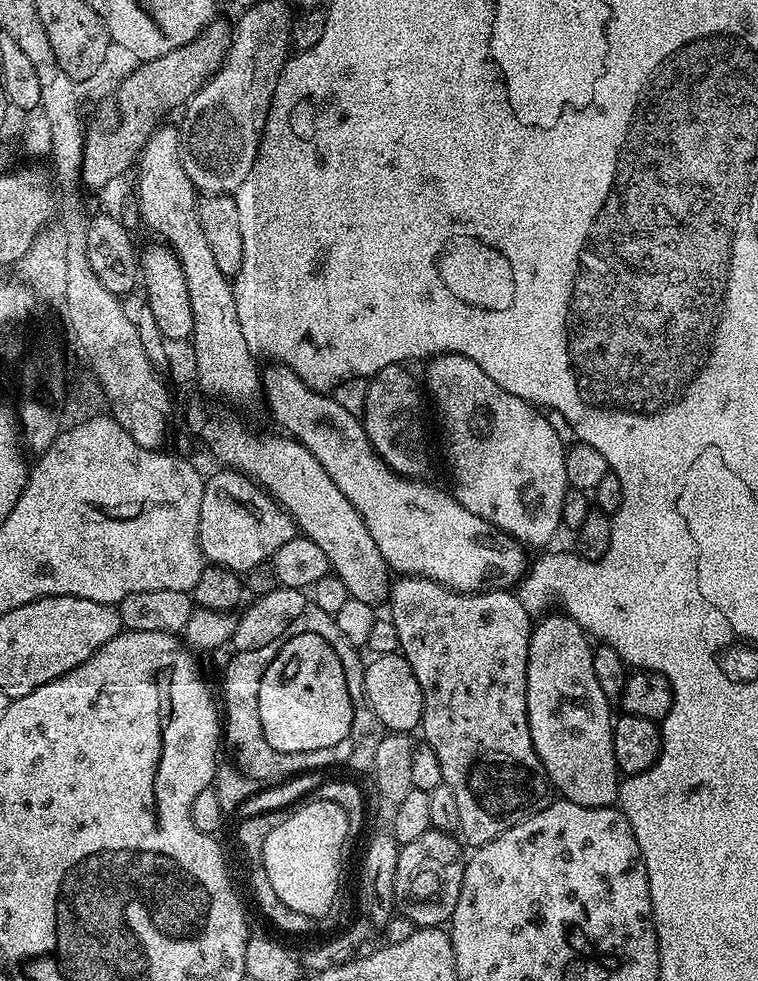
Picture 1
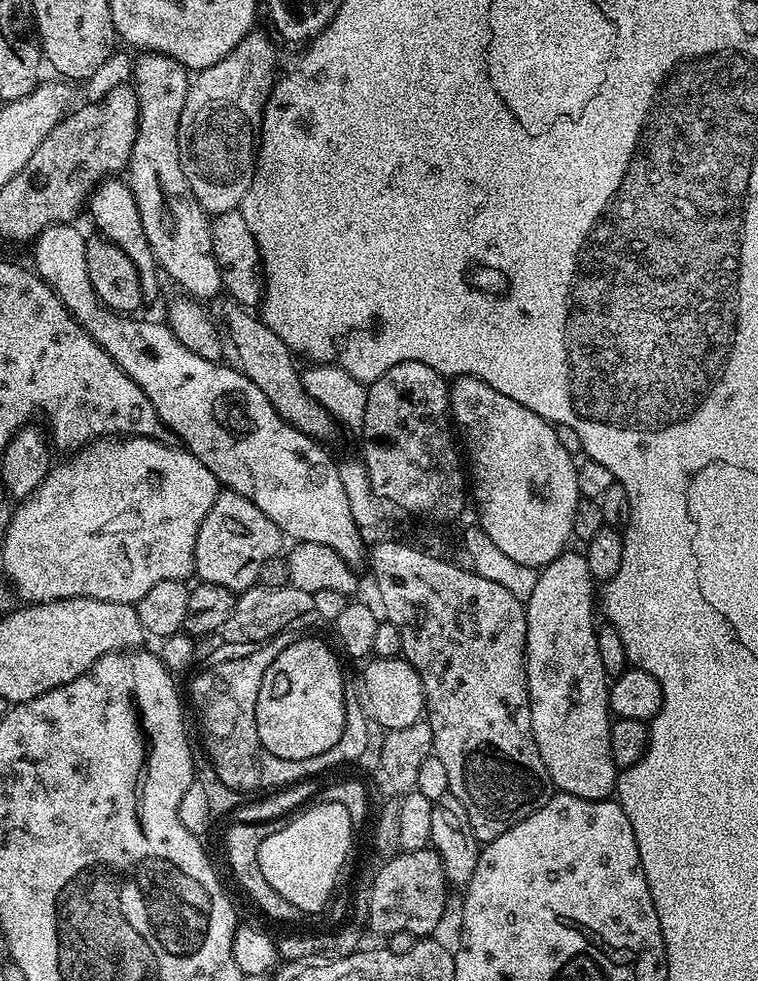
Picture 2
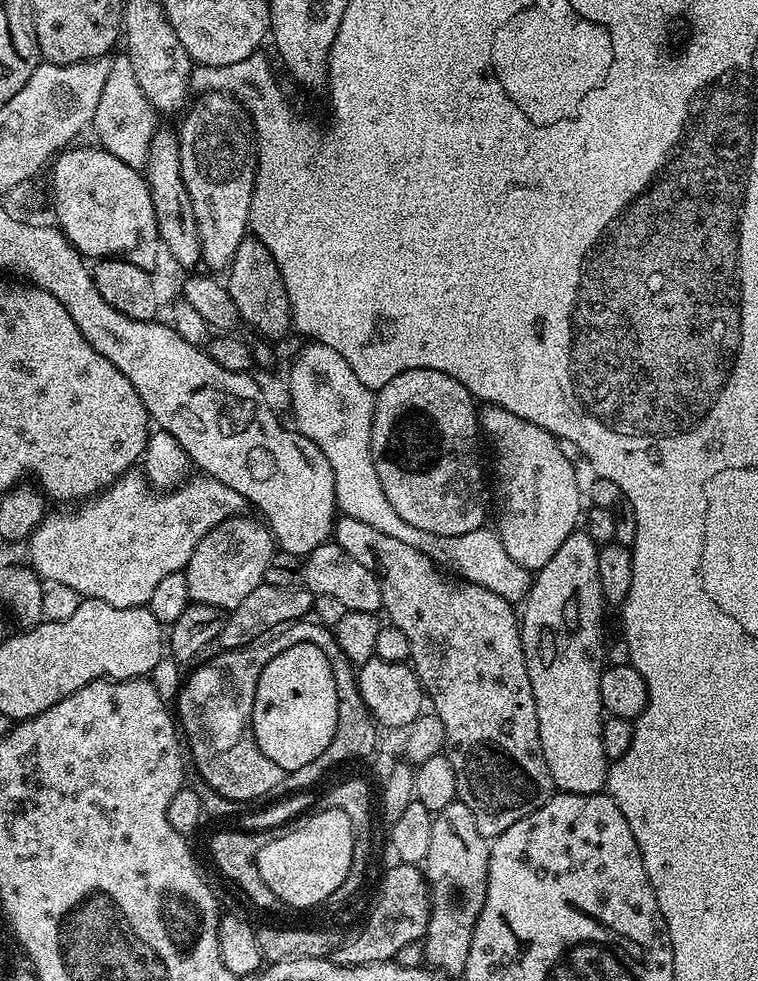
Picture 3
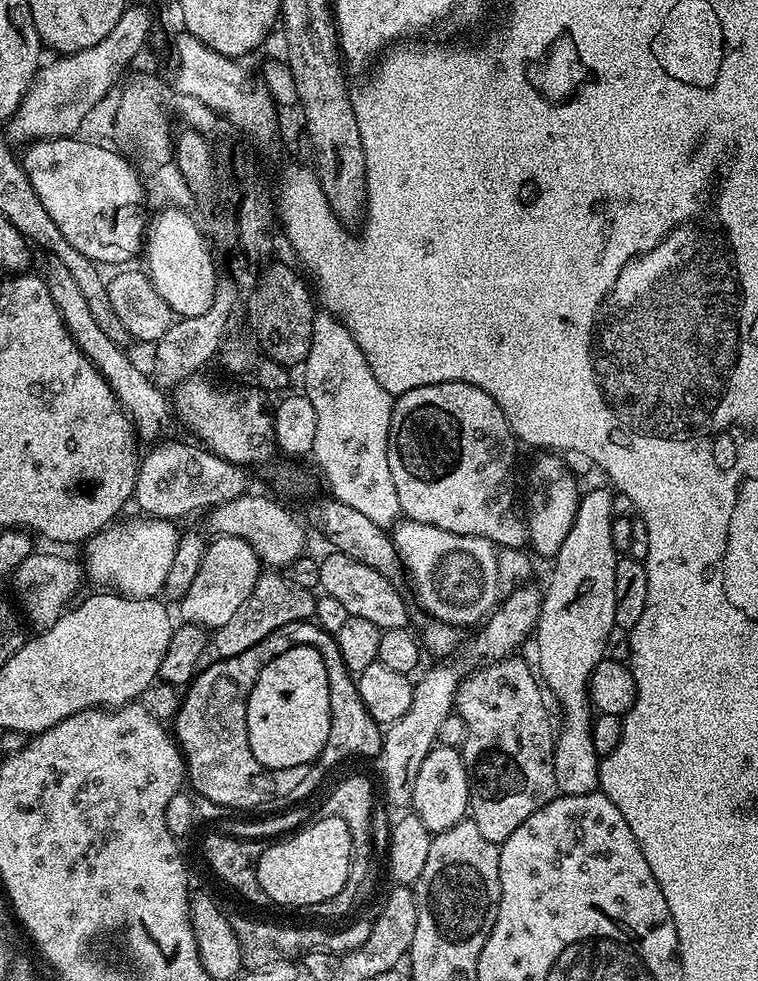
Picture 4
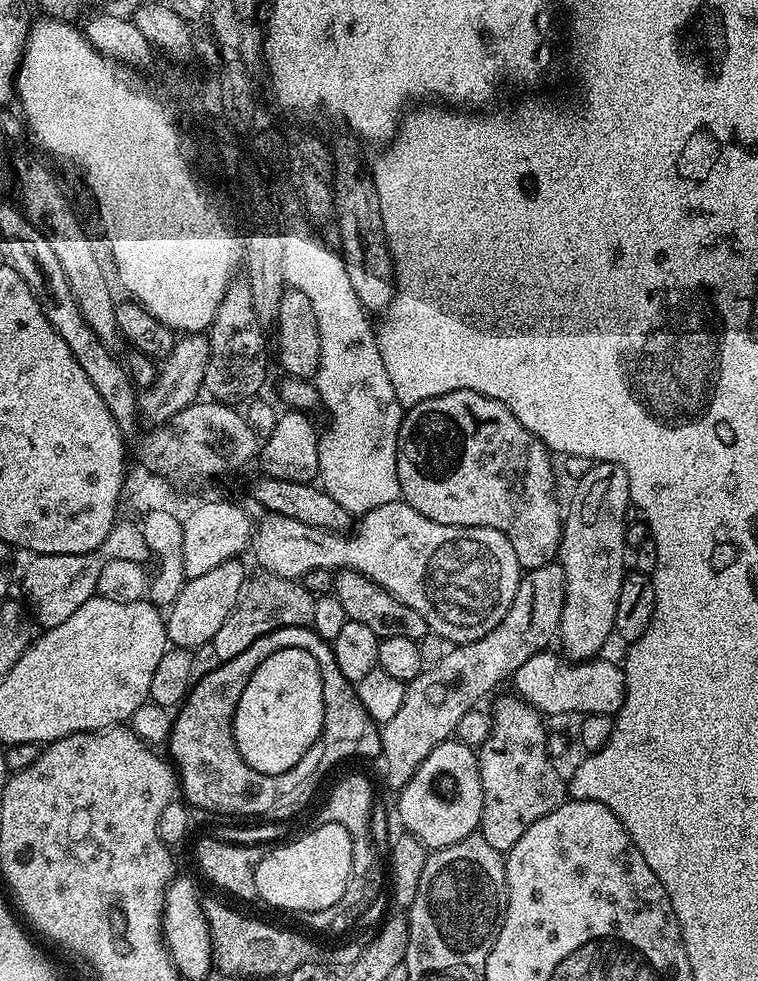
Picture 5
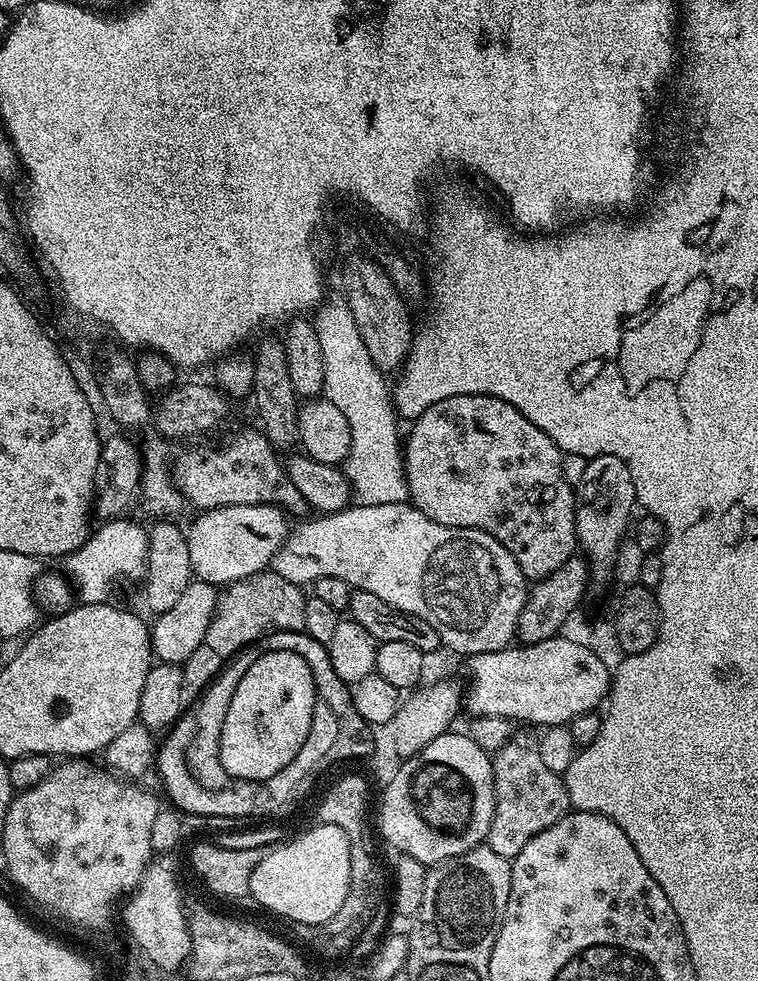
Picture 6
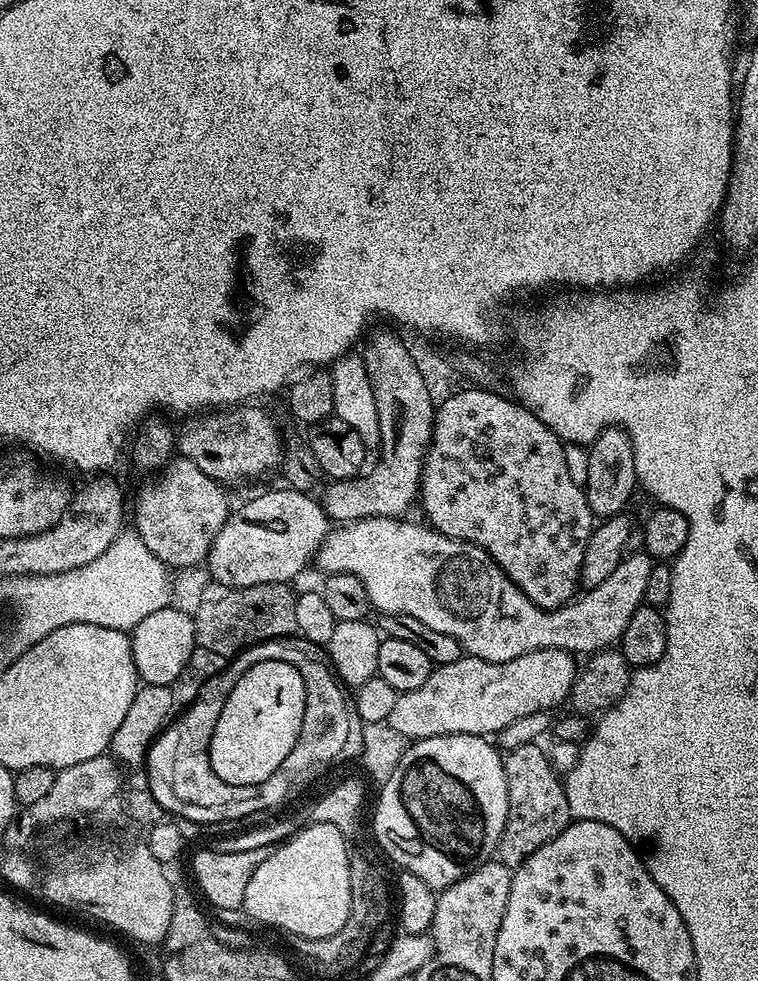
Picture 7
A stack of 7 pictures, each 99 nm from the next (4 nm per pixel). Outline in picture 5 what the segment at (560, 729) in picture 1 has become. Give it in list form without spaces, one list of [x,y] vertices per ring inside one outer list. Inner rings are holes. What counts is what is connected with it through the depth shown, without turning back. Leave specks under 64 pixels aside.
[[[593,463],[590,474],[575,481],[574,488],[572,505],[567,505],[563,517],[564,533],[560,535],[558,553],[558,563],[566,574],[558,644],[567,659],[579,662],[593,659],[616,626],[614,610],[618,610],[618,594],[626,575],[624,519],[630,501],[628,475],[617,464]]]

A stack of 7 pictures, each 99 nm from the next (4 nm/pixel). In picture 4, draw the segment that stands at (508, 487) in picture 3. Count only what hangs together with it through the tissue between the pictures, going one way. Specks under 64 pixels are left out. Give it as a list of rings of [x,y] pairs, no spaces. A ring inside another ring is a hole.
[[[559,455],[537,456],[540,457],[533,462],[532,469],[528,472],[528,516],[526,512],[528,544],[537,557],[540,555],[555,558],[562,542],[566,542],[566,534],[570,534],[582,492],[581,489],[576,489],[577,477],[573,476]]]

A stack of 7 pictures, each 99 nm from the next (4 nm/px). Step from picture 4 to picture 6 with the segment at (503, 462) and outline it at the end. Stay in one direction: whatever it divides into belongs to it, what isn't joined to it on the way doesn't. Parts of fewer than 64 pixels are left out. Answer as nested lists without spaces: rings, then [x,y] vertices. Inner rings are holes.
[[[455,396],[454,398],[446,398],[442,402],[430,406],[426,411],[419,413],[415,418],[417,419],[416,425],[409,430],[408,436],[406,432],[406,439],[402,444],[404,474],[408,482],[408,500],[413,508],[422,510],[422,514],[426,514],[426,518],[430,518],[442,526],[477,528],[486,534],[490,534],[498,542],[502,542],[502,546],[506,546],[506,550],[510,550],[510,554],[514,554],[522,574],[532,582],[544,580],[550,574],[554,574],[554,570],[558,570],[574,555],[578,548],[576,538],[576,494],[573,485],[566,482],[566,474],[562,474],[564,456],[558,445],[546,433],[538,430],[538,426],[534,426],[534,422],[530,422],[530,418],[526,418],[517,408],[510,406],[510,402],[502,402],[493,396]]]

